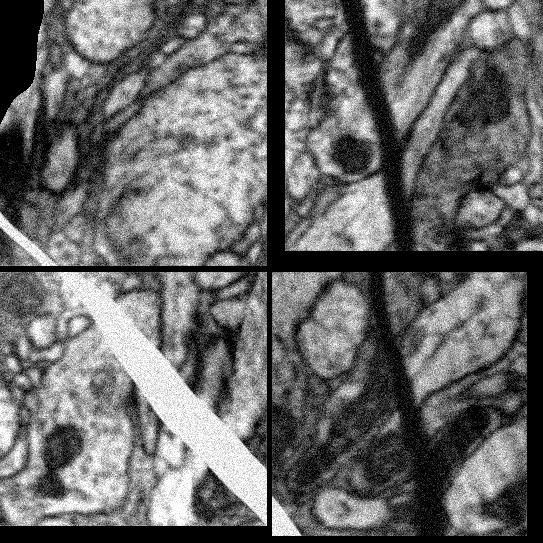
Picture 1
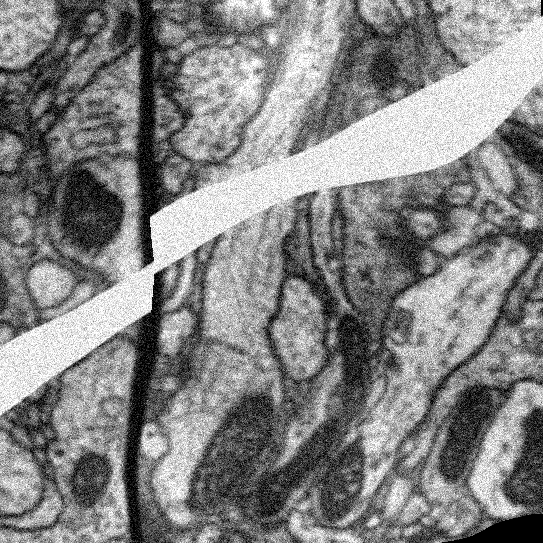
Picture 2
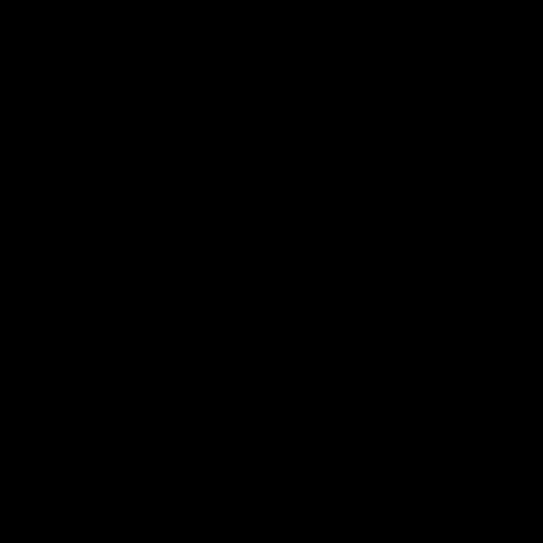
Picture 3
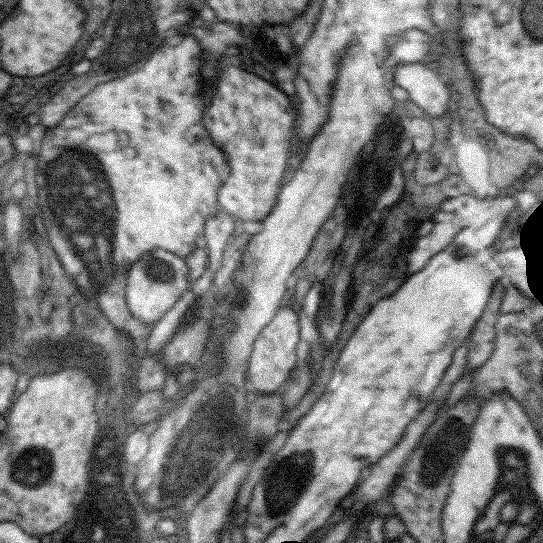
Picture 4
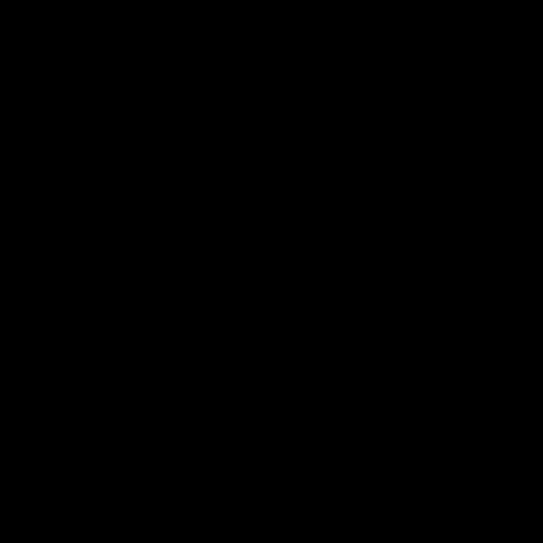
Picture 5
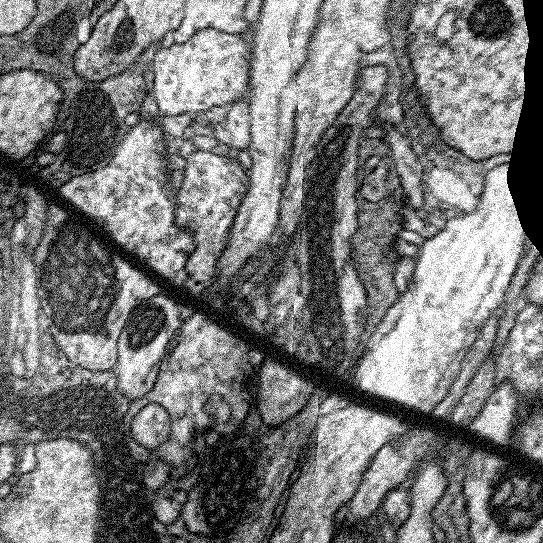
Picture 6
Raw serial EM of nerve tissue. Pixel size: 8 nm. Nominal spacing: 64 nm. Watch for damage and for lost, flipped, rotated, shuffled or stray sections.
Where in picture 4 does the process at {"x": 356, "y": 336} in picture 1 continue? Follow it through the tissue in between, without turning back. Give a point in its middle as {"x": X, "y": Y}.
{"x": 276, "y": 349}

